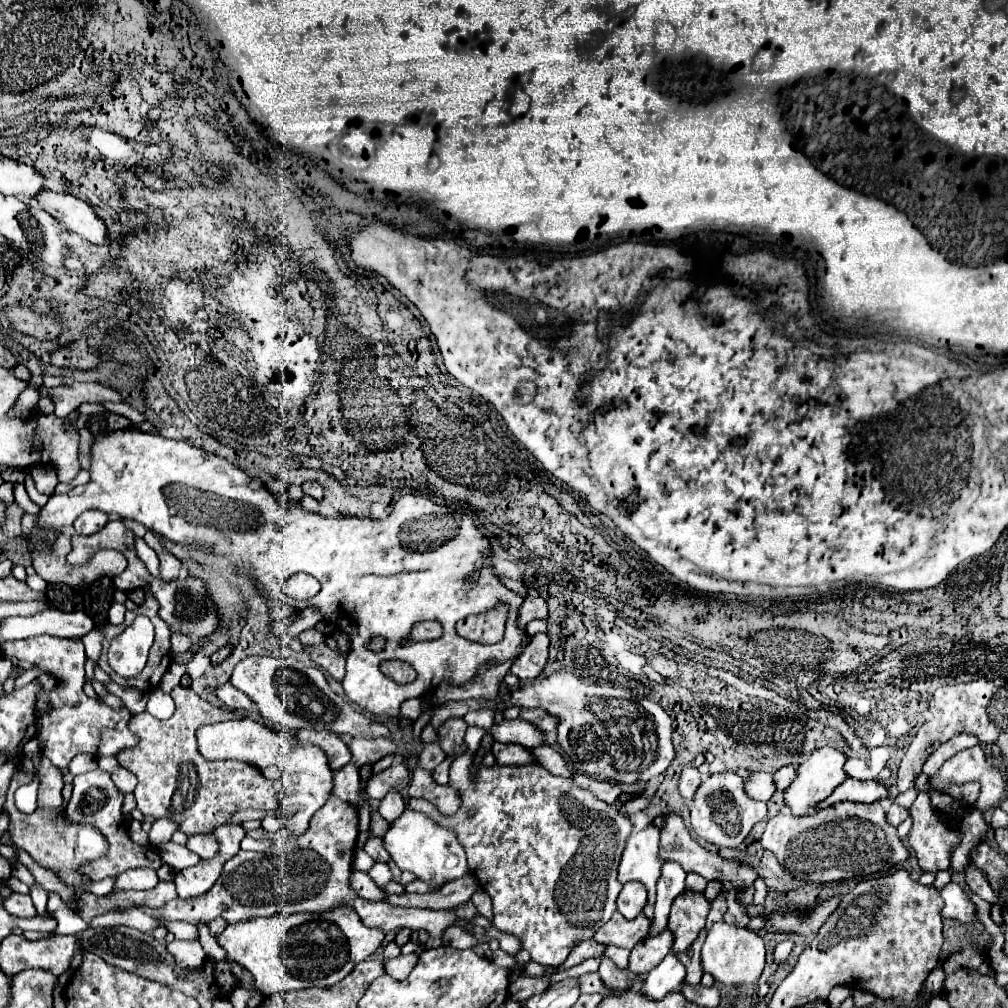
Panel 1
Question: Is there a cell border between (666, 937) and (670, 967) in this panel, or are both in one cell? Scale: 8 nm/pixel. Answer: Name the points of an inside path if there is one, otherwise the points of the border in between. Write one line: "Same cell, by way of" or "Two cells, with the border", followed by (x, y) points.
Two cells, with the border (644, 975), (653, 970), (653, 968), (656, 968), (663, 961), (663, 958), (665, 958), (665, 956), (667, 956), (667, 954), (670, 954), (672, 951)

